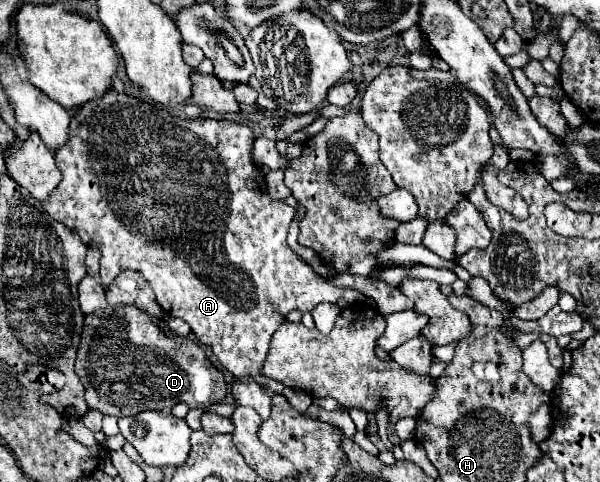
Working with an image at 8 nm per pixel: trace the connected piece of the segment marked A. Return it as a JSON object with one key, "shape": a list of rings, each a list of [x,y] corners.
{"shape":[[[108,91],[102,99],[94,99],[88,101],[76,115],[72,115],[70,121],[70,139],[64,147],[60,147],[56,151],[56,167],[60,167],[62,179],[58,183],[58,187],[52,191],[50,199],[46,201],[44,209],[48,211],[48,215],[60,223],[64,223],[66,227],[74,229],[82,241],[88,247],[98,247],[102,253],[100,259],[100,277],[104,285],[110,285],[114,281],[114,277],[126,269],[130,271],[138,271],[142,273],[150,283],[152,289],[156,293],[156,299],[160,303],[160,307],[172,315],[178,317],[182,321],[186,321],[192,329],[192,333],[212,349],[212,353],[216,355],[216,359],[222,363],[222,367],[226,367],[234,377],[246,377],[252,375],[260,385],[264,385],[266,389],[274,391],[274,393],[282,393],[288,397],[288,401],[292,403],[292,407],[300,413],[306,413],[306,409],[312,405],[312,397],[308,397],[306,393],[296,393],[288,387],[284,387],[282,383],[276,383],[274,379],[264,379],[260,375],[260,367],[266,359],[266,347],[270,343],[272,333],[276,331],[276,327],[280,327],[286,319],[286,315],[292,309],[300,309],[304,311],[312,311],[318,303],[326,301],[326,303],[336,303],[338,299],[348,301],[348,305],[356,305],[364,301],[364,295],[358,293],[356,289],[350,287],[336,287],[332,285],[328,279],[322,279],[314,273],[314,269],[310,265],[306,265],[286,243],[286,235],[288,235],[288,227],[290,221],[294,217],[294,207],[286,205],[284,201],[274,201],[268,195],[266,189],[266,179],[264,173],[252,163],[252,145],[254,145],[254,133],[248,125],[244,123],[236,123],[236,121],[214,121],[214,119],[180,119],[174,117],[172,113],[164,111],[164,109],[156,109],[150,103],[144,103],[140,99],[134,99],[130,95],[124,93],[116,93],[116,91]]]}

